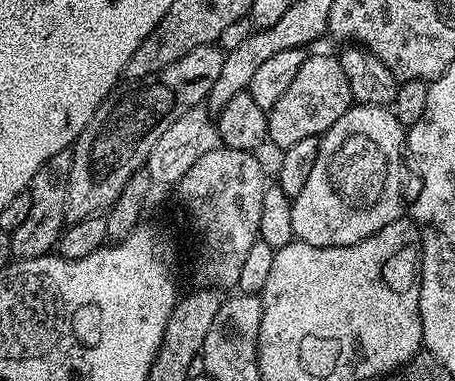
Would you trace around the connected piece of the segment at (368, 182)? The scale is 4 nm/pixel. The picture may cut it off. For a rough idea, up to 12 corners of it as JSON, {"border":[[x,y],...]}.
{"border":[[350,107],[292,199],[297,241],[351,246],[403,217],[406,130]]}

